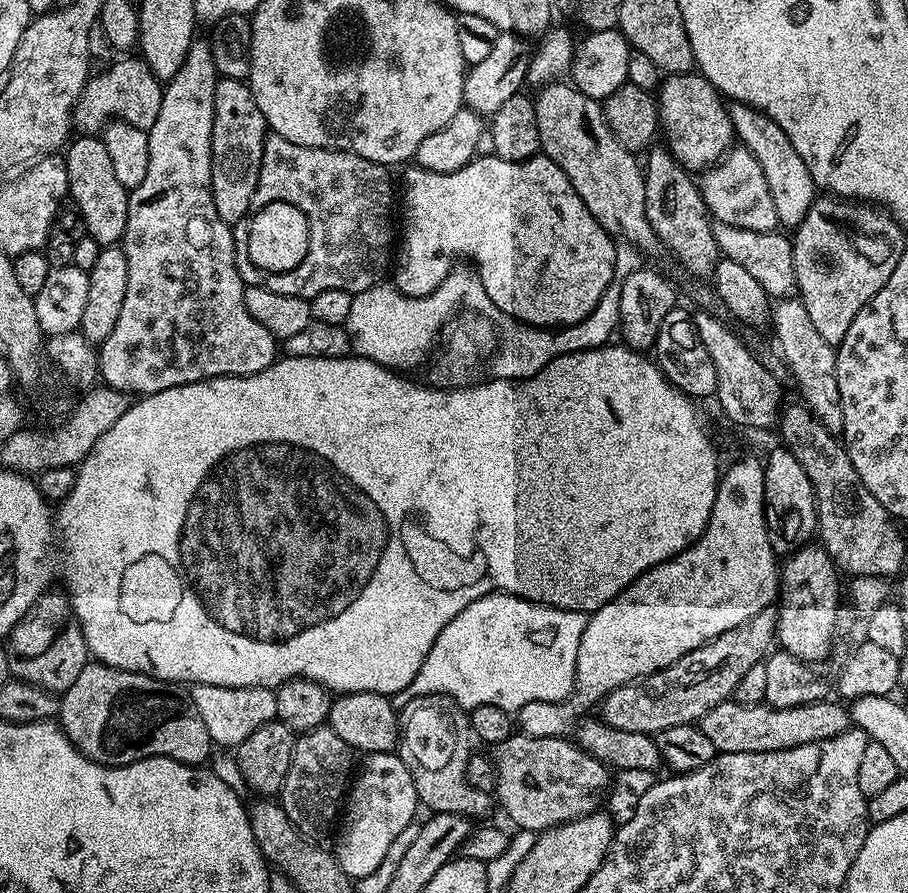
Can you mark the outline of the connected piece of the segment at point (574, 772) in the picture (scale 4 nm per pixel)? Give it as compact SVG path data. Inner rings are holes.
M513 734L495 745L495 799L517 825L517 829L537 834L597 811L610 791L610 769L598 758L582 750L571 739L530 738Z

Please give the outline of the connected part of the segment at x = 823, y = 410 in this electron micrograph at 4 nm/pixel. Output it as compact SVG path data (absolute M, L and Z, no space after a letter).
M780 298L770 308L770 328L776 331L778 351L784 357L791 379L796 379L796 388L800 391L799 399L805 408L809 408L833 434L844 431L842 418L842 398L838 394L838 374L836 373L836 348L822 334L814 322L810 322L810 314L806 314L806 306L798 298Z

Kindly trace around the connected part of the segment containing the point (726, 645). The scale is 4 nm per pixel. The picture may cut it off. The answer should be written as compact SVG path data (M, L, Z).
M766 607L747 624L724 631L702 646L685 652L678 662L616 688L601 699L598 705L599 719L618 730L649 734L661 732L670 726L696 724L706 710L714 710L714 706L729 699L747 671L771 653L776 642L776 613L773 607Z

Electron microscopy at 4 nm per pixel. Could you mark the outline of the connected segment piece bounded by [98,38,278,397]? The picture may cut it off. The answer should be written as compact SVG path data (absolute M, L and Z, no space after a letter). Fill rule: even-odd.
M201 38L193 39L190 50L186 50L186 62L178 69L178 74L164 84L164 97L162 98L162 110L158 110L158 119L154 126L147 129L150 142L150 166L146 166L146 178L138 187L128 193L128 217L126 218L126 230L122 247L126 254L126 263L130 279L126 281L126 298L122 301L122 311L114 331L110 338L106 338L98 348L100 361L99 379L105 385L119 392L135 394L137 397L152 396L162 390L170 390L174 386L183 384L196 384L200 380L214 380L217 376L249 376L266 370L278 359L278 341L275 336L262 326L262 322L256 321L246 310L246 298L244 289L246 281L240 277L240 268L236 265L238 253L234 250L234 238L232 228L222 218L218 218L218 210L214 210L214 198L212 197L212 131L214 130L214 90L218 73L216 71L216 53L213 45Z

